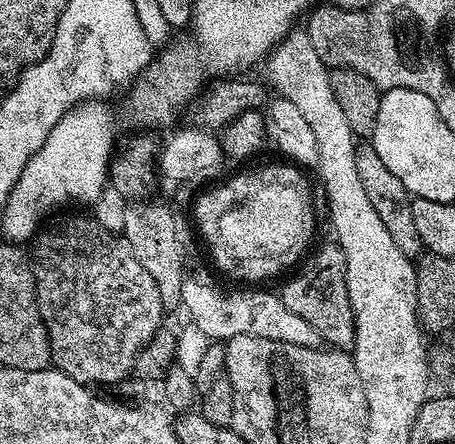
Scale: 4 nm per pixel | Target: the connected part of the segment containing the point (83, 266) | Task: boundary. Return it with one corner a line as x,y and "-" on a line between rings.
94,216
71,217
52,229
40,228
29,245
31,270
35,280
37,307
45,323
51,348
51,365
88,387
112,387
132,376
139,353
164,324
165,306
153,275
141,267
141,259
126,237
105,231

